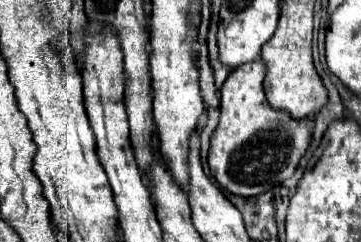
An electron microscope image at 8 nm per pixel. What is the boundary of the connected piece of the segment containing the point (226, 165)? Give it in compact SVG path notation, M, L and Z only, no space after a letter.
M265 62L241 64L221 86L221 118L211 136L209 170L231 194L257 196L287 180L311 144L313 118L293 120L287 112L271 108L263 92Z

